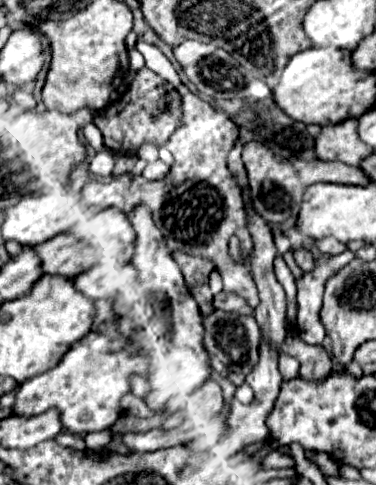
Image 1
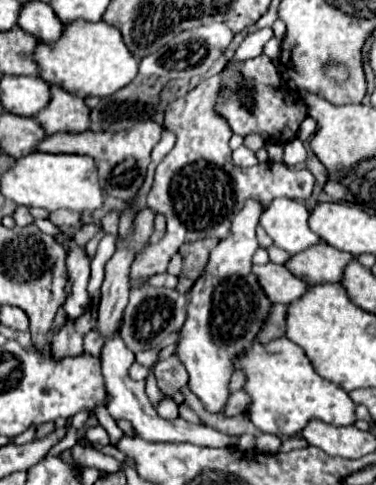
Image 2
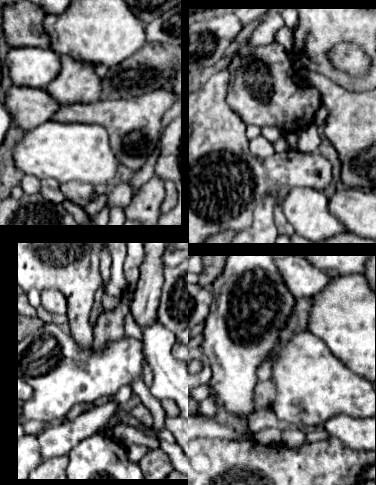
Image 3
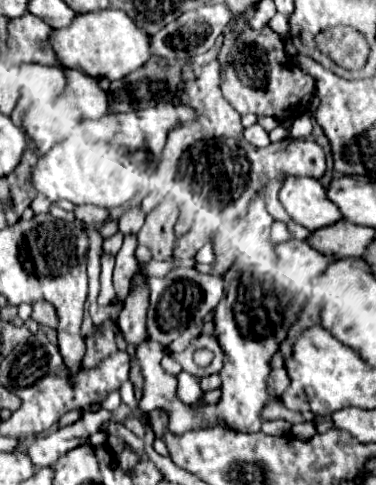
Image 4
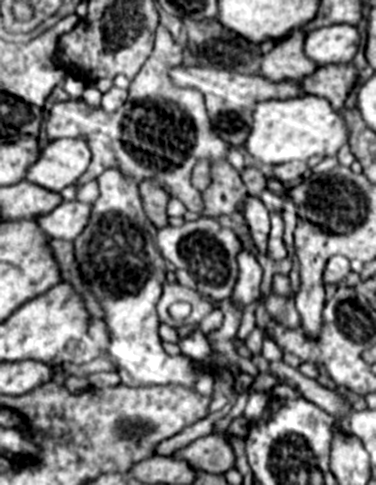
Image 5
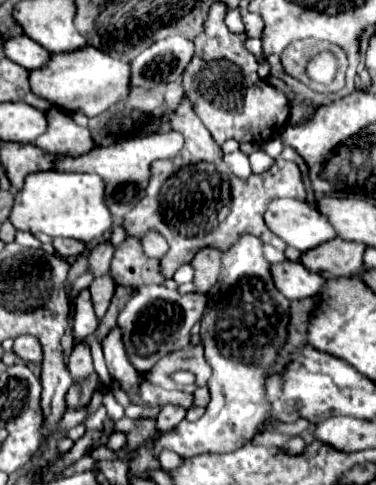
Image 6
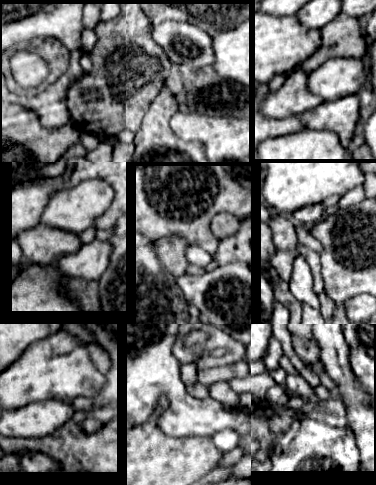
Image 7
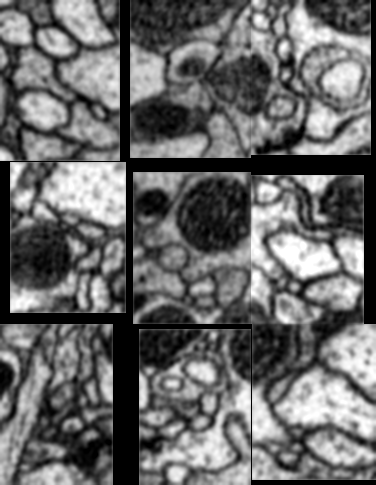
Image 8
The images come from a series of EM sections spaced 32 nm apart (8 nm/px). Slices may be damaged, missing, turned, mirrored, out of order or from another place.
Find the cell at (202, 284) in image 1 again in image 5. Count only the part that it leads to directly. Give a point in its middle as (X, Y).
(154, 200)

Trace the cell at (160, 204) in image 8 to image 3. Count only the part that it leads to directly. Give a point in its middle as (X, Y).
(135, 125)

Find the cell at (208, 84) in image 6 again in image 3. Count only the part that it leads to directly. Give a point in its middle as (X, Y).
(265, 91)

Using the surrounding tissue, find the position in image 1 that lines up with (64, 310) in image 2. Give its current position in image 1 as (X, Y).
(319, 339)

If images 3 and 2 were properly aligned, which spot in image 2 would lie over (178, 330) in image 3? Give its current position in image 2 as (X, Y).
(139, 352)

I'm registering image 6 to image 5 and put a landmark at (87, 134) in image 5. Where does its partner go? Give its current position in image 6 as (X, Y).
(265, 195)

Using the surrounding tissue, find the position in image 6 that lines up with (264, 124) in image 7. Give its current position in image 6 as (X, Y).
(98, 159)

